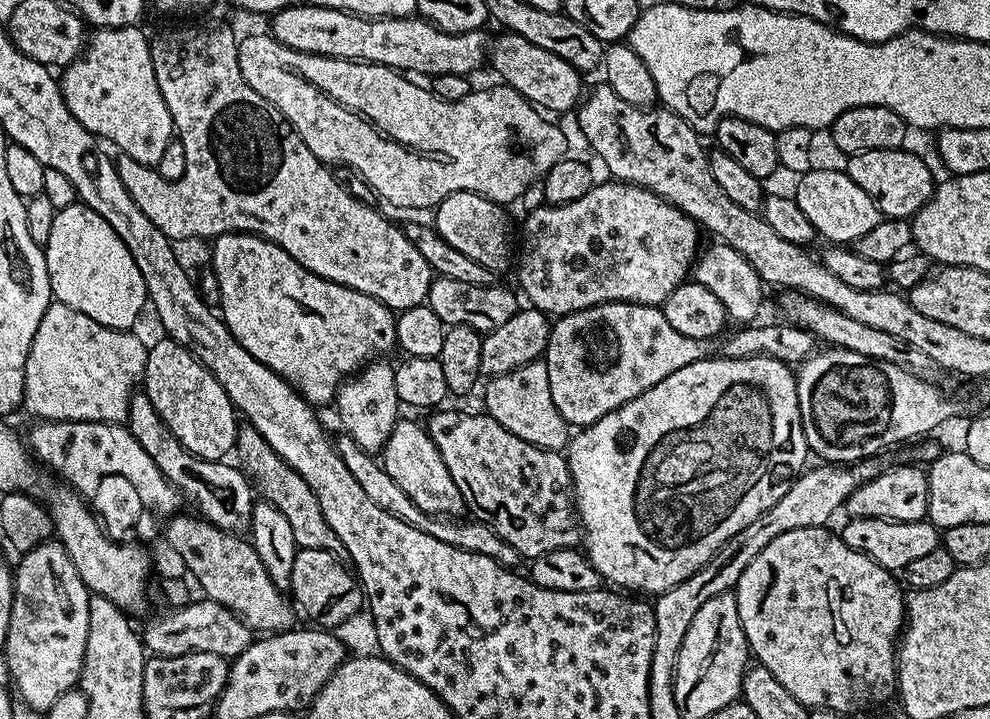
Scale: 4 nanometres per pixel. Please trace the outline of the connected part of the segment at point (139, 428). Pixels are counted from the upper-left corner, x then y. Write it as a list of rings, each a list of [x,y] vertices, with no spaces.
[[[143,392],[132,393],[132,401],[128,407],[126,426],[134,438],[138,438],[138,446],[150,454],[154,466],[162,470],[166,479],[176,487],[185,501],[196,504],[195,511],[203,519],[209,520],[214,526],[233,534],[247,529],[252,523],[252,505],[254,503],[254,488],[247,476],[240,471],[235,463],[224,460],[207,460],[198,458],[170,434],[170,426],[162,422],[158,410],[154,410],[154,402]]]

